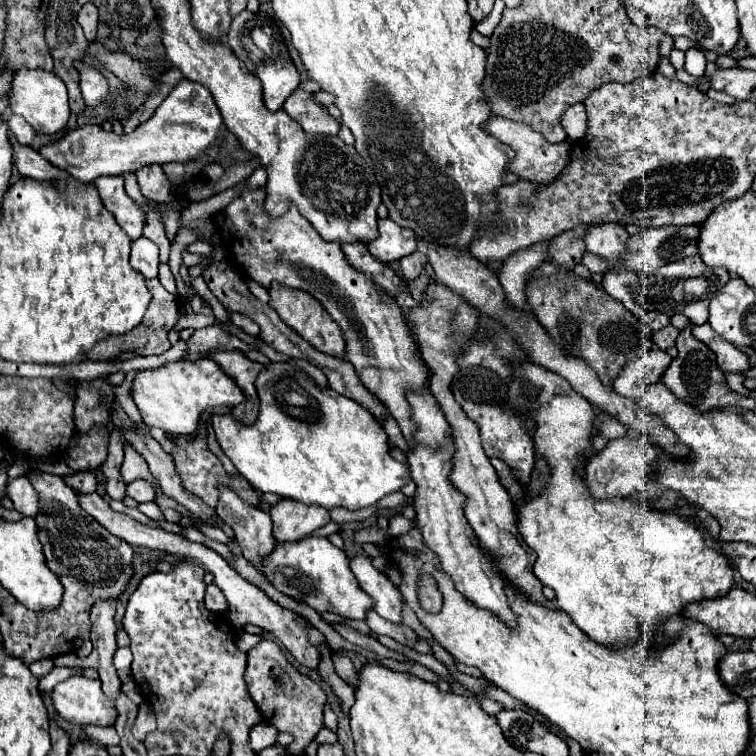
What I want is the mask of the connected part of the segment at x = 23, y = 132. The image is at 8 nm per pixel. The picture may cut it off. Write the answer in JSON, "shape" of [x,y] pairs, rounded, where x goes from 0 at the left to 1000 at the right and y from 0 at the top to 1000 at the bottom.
{"shape":[[[15,152],[12,160],[9,160],[9,165],[12,165],[12,171],[20,176],[20,181],[22,181],[22,187],[25,187],[28,192],[41,192],[41,187],[44,187],[44,181],[46,181],[46,173],[44,173],[44,168],[41,168],[33,157],[28,157],[28,155],[22,155],[22,152]]]}

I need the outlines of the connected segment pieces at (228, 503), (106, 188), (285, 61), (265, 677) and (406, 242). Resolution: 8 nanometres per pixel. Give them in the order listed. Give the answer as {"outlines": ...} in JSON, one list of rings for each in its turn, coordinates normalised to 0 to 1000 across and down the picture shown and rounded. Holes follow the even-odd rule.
{"outlines":[[[[292,647],[292,660],[284,676],[295,687],[295,692],[308,700],[311,713],[321,726],[321,737],[348,758],[345,739],[351,739],[351,734],[361,729],[364,718],[356,679],[327,668],[303,647]]],[[[139,231],[126,239],[131,258],[139,269],[139,274],[149,282],[157,300],[168,308],[168,313],[176,319],[187,313],[193,290],[184,271],[165,255],[163,234],[160,231]]],[[[321,15],[316,17],[308,30],[306,30],[306,38],[303,38],[303,49],[300,49],[300,57],[303,62],[308,65],[308,70],[327,86],[327,91],[345,104],[348,110],[348,134],[353,139],[356,147],[369,147],[380,131],[380,126],[385,126],[398,104],[396,104],[396,94],[393,89],[388,86],[388,81],[382,78],[382,67],[380,67],[380,60],[372,49],[372,41],[366,38],[366,33],[361,33],[358,22],[353,22],[353,17],[343,15],[343,17],[332,17],[332,15]],[[337,38],[345,38],[356,52],[358,52],[358,65],[356,67],[348,67],[340,62],[340,57],[335,54],[335,41]]],[[[345,845],[332,861],[324,888],[324,903],[332,925],[343,935],[351,954],[364,959],[369,967],[380,967],[390,975],[390,980],[380,988],[385,999],[401,999],[401,991],[414,980],[414,975],[427,962],[427,935],[433,930],[425,909],[409,896],[398,893],[374,866],[366,851],[356,845]]],[[[501,290],[501,313],[488,319],[488,335],[507,348],[528,345],[536,337],[544,337],[552,329],[552,313],[546,306],[525,298],[517,290]]]]}

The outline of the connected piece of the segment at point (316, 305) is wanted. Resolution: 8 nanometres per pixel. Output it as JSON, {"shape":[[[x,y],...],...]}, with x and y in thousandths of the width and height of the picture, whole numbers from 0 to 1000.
{"shape":[[[361,374],[361,380],[356,382],[356,390],[358,390],[356,403],[369,414],[369,419],[385,435],[390,435],[401,448],[406,448],[419,464],[440,470],[440,472],[448,472],[448,475],[456,472],[456,459],[454,459],[456,451],[451,446],[451,435],[446,435],[446,427],[440,427],[440,422],[435,419],[435,414],[427,411],[427,406],[425,406],[425,401],[419,396],[414,396],[403,385],[390,385],[390,382],[366,377],[366,374]]]}

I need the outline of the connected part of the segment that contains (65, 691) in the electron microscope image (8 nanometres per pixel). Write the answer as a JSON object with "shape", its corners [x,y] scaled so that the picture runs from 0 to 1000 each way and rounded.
{"shape":[[[110,893],[78,903],[70,911],[70,933],[97,959],[147,962],[157,946],[152,927],[136,917],[134,901]]]}

